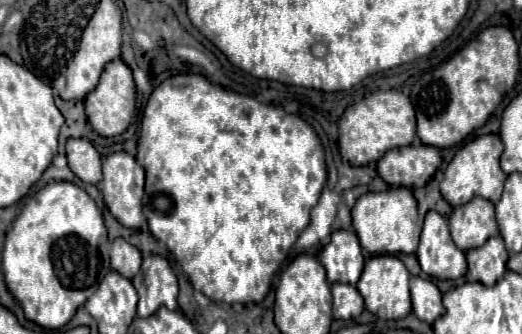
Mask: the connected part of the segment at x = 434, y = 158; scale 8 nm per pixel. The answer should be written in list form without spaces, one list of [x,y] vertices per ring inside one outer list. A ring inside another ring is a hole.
[[[407,145],[387,151],[377,163],[377,173],[389,181],[389,185],[423,187],[441,163],[441,153],[431,145]]]

